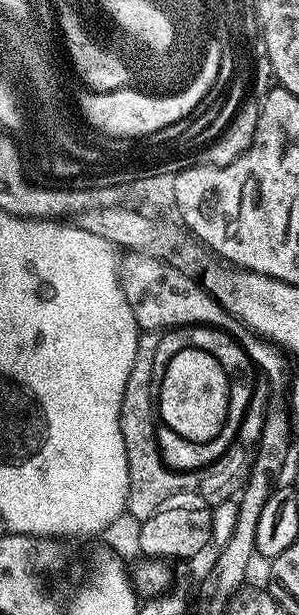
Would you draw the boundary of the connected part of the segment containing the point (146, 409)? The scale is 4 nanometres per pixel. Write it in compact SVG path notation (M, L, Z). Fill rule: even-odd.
M145 330L138 336L136 359L131 362L128 383L125 384L121 403L126 409L119 413L121 427L126 429L122 436L125 441L125 457L128 459L129 479L134 481L134 489L127 497L127 512L144 522L166 509L183 509L193 498L197 500L202 495L202 481L206 481L206 468L198 470L170 470L164 465L159 455L155 438L156 411L152 409L154 389L146 385L146 373L152 371L153 356L156 355L157 344L160 343L159 330ZM182 499L186 501L182 501ZM190 500L191 501L188 501Z

